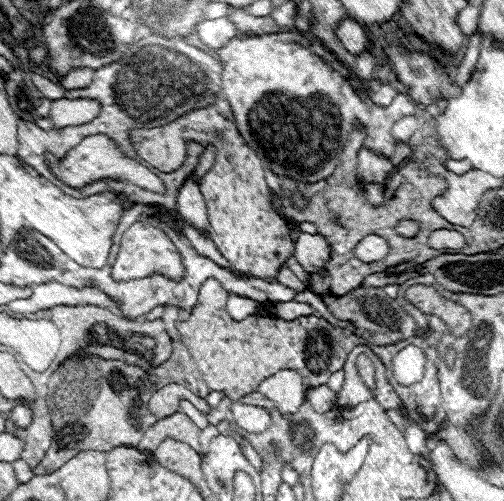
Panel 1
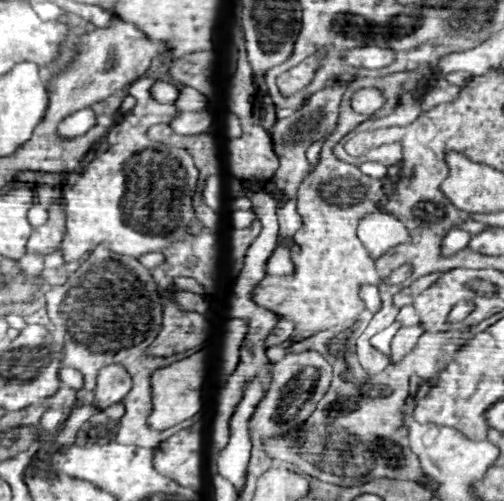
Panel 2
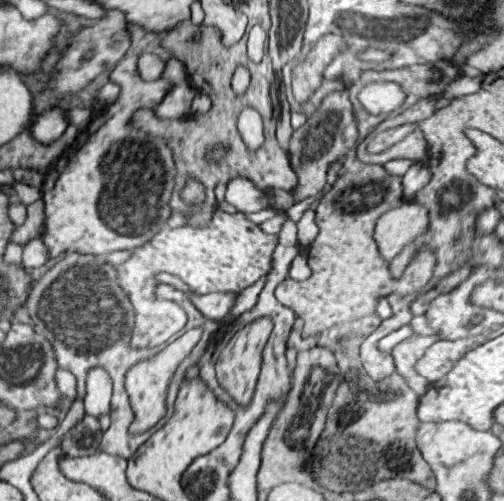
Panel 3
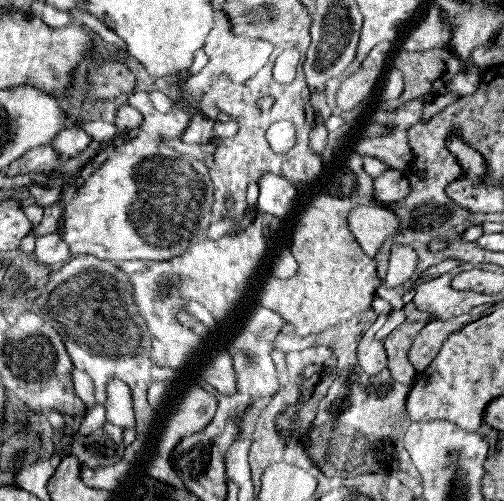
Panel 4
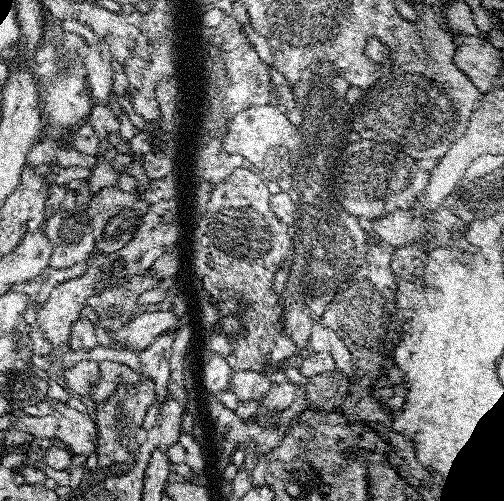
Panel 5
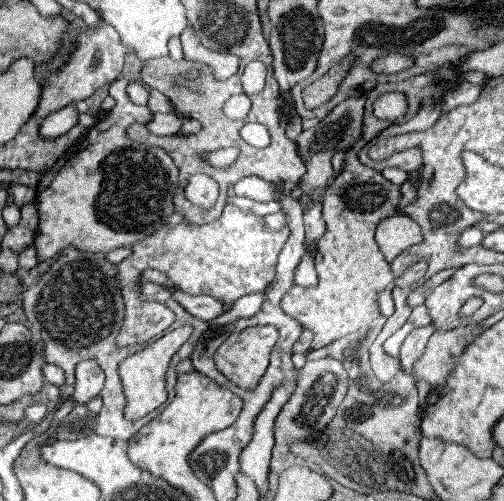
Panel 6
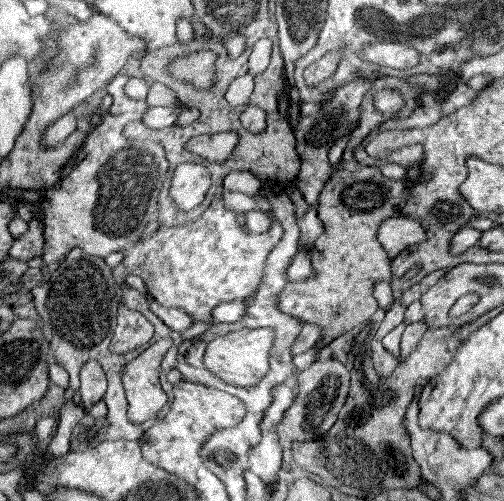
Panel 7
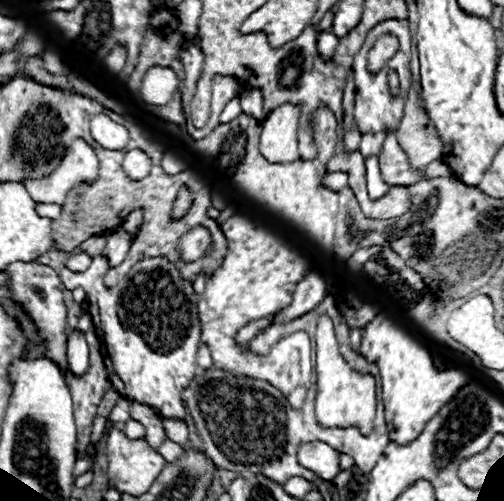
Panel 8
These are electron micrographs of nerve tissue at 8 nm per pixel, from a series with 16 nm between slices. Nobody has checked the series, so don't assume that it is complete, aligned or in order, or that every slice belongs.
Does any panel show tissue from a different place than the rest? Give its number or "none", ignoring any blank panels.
5

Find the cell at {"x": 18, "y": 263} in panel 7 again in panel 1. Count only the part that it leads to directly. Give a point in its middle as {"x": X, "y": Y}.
{"x": 214, "y": 10}

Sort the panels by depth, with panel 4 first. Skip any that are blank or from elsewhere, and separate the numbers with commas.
4, 1, 3, 8, 6, 2, 7

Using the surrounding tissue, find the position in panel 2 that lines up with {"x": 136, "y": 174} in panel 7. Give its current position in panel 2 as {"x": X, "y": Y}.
{"x": 162, "y": 176}

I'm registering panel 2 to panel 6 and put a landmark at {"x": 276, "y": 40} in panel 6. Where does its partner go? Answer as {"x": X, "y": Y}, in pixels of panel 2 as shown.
{"x": 250, "y": 22}

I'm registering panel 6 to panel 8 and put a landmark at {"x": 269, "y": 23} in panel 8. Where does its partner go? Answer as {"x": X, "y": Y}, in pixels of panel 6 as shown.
{"x": 474, "y": 176}

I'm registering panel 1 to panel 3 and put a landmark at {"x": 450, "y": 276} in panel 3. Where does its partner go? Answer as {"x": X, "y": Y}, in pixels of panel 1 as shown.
{"x": 252, "y": 448}

